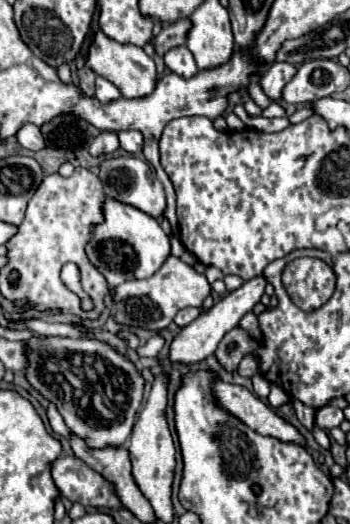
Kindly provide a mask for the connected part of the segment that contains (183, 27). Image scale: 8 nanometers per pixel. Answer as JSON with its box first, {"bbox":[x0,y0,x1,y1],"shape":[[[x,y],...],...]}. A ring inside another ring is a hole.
{"bbox":[153,20,191,56],"shape":[[[183,20],[183,22],[175,22],[171,26],[163,26],[161,34],[153,40],[155,42],[155,52],[159,56],[165,56],[171,48],[183,46],[187,42],[189,30],[191,30],[191,20]]]}

